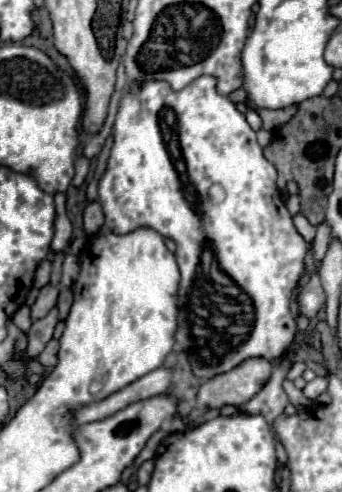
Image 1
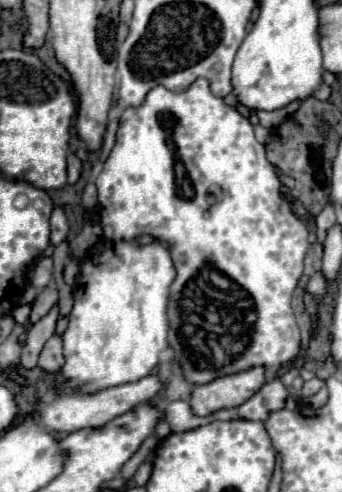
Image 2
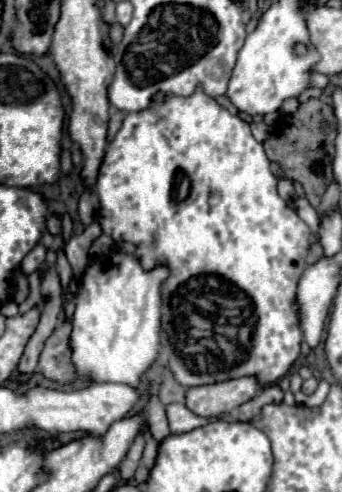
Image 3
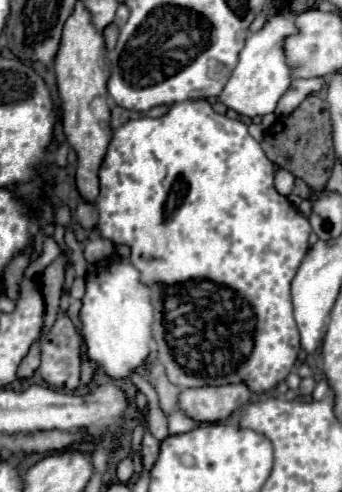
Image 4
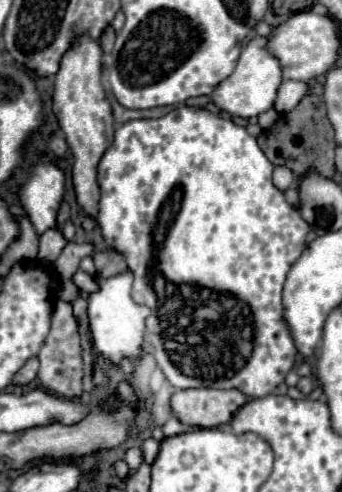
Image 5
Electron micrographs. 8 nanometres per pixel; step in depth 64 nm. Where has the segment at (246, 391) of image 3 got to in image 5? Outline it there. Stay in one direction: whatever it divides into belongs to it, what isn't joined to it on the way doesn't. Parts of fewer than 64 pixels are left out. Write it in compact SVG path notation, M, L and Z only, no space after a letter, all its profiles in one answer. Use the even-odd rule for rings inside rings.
M196 388L178 390L172 396L172 412L184 424L198 428L216 428L230 422L234 412L248 402L248 396L236 388Z

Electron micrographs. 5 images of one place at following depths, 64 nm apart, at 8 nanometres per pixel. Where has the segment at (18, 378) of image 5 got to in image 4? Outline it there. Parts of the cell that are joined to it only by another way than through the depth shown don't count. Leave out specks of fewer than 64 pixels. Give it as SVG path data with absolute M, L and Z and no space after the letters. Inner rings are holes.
M40 340L30 346L30 352L24 356L24 360L18 366L18 378L30 378L34 370L40 364Z

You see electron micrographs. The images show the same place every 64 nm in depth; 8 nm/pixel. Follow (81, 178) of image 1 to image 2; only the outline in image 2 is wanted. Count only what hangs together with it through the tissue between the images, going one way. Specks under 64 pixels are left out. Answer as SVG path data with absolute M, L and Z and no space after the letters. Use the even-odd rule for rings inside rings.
M70 153L67 157L67 170L69 184L75 184L81 175L82 162L75 154Z

